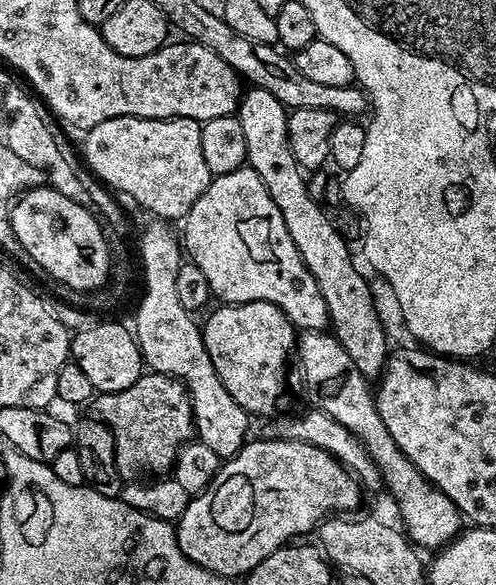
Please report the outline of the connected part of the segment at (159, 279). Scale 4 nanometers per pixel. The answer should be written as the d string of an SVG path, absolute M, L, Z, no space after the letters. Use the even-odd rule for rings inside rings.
M152 221L152 226L143 230L139 238L139 258L143 261L143 295L135 310L133 333L148 371L157 374L172 374L182 382L191 401L191 411L195 417L195 434L198 441L211 448L219 459L233 457L248 441L247 421L249 415L229 391L221 384L209 352L205 352L203 332L200 323L194 322L192 315L181 306L177 298L176 279L181 263L181 242L170 230L170 225L162 221Z

